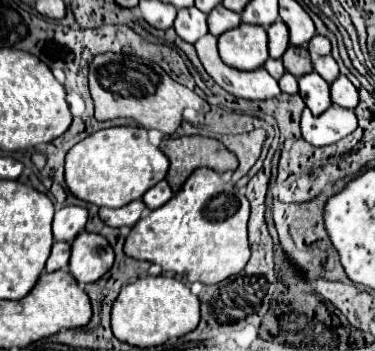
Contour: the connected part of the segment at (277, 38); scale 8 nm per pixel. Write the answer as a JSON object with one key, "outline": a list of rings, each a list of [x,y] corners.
{"outline":[[[277,19],[267,29],[267,33],[269,33],[269,55],[273,59],[281,59],[283,53],[287,51],[287,47],[289,47],[289,29],[287,29],[287,25],[281,19]]]}

